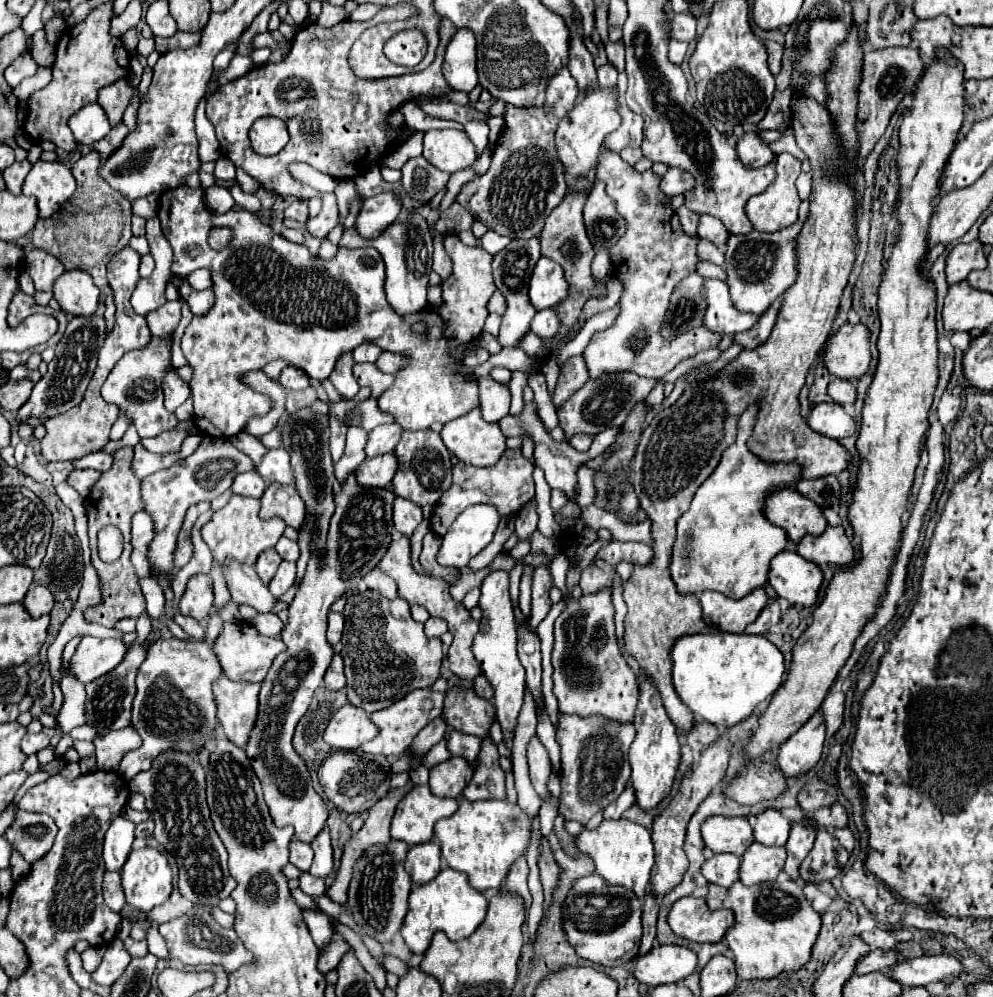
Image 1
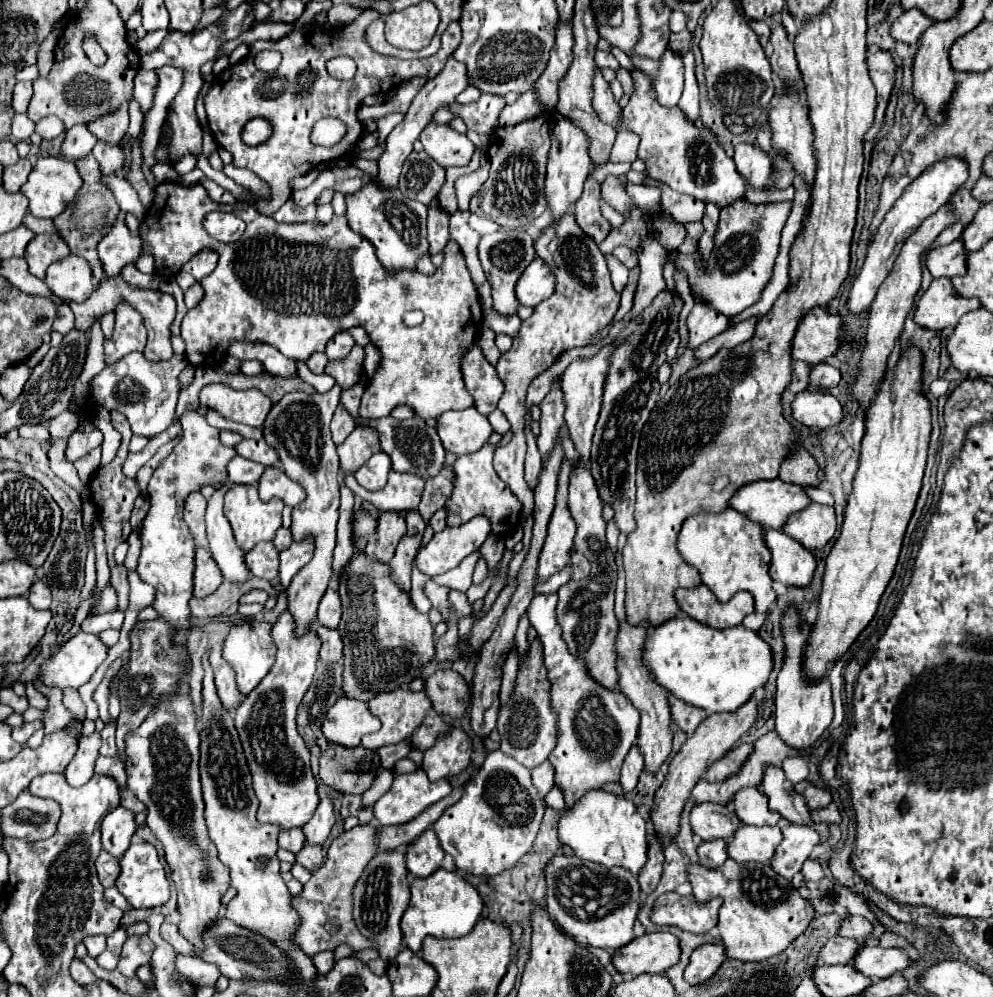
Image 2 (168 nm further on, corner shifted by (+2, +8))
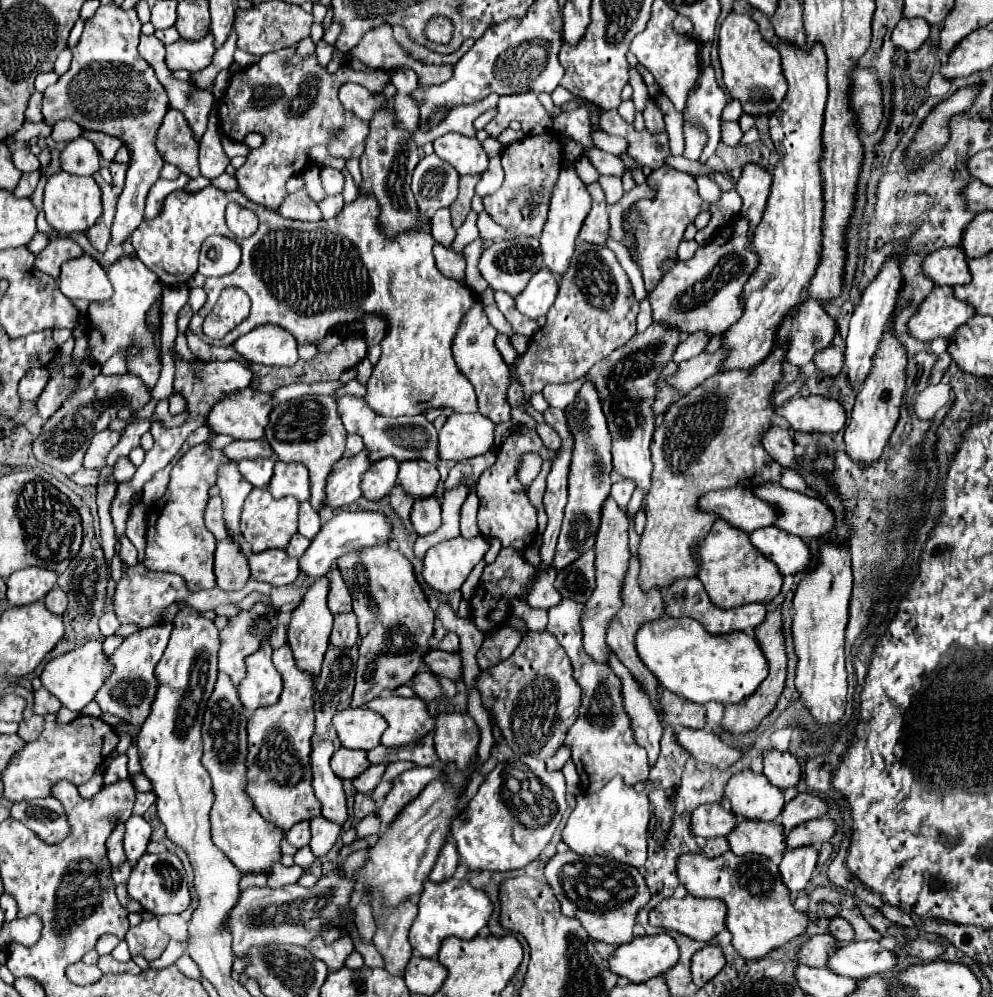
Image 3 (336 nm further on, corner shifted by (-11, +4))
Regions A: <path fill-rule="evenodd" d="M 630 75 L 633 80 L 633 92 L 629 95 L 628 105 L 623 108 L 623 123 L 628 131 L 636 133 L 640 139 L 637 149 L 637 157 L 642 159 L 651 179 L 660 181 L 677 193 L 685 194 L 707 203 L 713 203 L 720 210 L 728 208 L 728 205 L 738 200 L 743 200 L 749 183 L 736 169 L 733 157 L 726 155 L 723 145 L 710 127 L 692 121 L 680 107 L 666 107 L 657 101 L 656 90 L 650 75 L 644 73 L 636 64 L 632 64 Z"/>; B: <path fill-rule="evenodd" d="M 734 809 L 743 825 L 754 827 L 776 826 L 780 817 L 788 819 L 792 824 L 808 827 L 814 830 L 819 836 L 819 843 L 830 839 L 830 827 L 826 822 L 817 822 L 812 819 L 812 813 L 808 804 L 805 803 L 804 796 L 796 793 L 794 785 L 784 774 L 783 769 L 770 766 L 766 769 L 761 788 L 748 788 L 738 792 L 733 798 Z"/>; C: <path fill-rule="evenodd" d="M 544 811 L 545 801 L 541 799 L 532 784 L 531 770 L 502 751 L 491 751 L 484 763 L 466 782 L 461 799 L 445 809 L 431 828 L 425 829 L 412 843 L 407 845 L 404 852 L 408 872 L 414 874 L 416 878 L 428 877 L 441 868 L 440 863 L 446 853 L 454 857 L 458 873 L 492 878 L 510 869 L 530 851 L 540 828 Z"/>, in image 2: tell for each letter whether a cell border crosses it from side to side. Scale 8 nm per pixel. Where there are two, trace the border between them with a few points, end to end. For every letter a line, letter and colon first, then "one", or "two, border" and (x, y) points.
A: one
B: two, border (761, 788), (768, 799), (769, 807), (781, 816)
C: two, border (432, 827), (441, 848), (445, 852)

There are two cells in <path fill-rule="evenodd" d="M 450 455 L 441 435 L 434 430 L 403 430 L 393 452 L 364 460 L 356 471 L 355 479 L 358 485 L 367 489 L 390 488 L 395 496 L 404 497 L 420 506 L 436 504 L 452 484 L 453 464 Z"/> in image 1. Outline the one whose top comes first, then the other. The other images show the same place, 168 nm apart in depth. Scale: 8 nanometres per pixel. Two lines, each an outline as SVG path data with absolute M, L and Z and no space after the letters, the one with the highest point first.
M432 429L407 431L403 430L400 441L393 450L398 460L398 471L394 475L390 489L395 496L404 497L420 506L436 504L452 484L453 464L451 452L444 446L439 433Z
M393 452L386 453L360 463L355 479L358 485L367 489L390 488L396 471L398 471L396 456Z

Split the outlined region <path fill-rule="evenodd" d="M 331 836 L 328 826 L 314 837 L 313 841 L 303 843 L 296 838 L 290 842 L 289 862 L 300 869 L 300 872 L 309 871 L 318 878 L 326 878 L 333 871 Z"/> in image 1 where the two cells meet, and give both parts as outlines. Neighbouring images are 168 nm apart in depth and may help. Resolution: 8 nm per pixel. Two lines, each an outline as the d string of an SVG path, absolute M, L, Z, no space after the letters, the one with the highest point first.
M324 826L323 831L309 843L313 852L313 862L309 873L318 878L324 879L333 871L333 849L330 843L331 836L328 826Z
M293 838L289 846L289 862L298 867L300 872L309 871L313 862L313 852L310 844Z

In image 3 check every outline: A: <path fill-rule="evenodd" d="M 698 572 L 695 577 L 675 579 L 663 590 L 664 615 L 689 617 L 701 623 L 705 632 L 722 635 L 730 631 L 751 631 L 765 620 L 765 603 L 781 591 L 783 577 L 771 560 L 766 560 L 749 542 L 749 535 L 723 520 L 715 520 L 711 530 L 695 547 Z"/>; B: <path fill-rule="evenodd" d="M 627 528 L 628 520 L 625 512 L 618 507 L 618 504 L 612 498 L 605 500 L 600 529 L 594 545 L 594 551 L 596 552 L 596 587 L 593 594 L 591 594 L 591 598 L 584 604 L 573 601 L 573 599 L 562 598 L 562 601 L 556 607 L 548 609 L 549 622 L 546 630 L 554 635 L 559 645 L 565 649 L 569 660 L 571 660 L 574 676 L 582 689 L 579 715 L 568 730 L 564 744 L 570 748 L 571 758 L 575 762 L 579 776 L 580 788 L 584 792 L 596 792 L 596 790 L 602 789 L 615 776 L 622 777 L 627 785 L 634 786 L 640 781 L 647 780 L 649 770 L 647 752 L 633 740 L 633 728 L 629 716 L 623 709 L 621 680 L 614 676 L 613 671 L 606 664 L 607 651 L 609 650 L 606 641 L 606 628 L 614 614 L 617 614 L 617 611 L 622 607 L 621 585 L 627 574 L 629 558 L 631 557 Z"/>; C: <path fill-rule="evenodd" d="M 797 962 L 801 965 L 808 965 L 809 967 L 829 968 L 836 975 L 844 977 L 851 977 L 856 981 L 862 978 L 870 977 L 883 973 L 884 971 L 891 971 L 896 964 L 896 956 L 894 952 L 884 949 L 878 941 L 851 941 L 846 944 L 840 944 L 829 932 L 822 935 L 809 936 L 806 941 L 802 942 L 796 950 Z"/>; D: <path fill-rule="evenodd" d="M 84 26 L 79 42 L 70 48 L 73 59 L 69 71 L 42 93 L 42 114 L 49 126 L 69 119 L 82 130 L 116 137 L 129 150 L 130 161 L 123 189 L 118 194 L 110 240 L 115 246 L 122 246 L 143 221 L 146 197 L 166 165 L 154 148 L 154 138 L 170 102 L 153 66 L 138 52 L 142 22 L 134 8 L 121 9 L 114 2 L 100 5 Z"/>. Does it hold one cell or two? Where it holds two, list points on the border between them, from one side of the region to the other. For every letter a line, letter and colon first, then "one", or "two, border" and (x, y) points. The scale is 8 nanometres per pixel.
A: two, border (695, 576), (700, 580), (708, 597), (721, 608), (731, 608), (749, 602), (763, 604)
B: two, border (584, 603), (579, 617), (583, 649), (591, 657), (605, 664)
C: two, border (840, 945), (825, 958), (826, 967)
D: one

